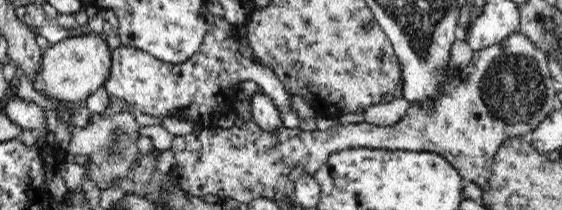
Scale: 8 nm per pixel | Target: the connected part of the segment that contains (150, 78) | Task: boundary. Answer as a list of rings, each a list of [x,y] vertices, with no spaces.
[[[216,18],[209,25],[209,33],[205,35],[203,43],[198,51],[189,57],[189,60],[179,64],[169,64],[156,59],[151,53],[142,51],[137,47],[121,44],[111,53],[111,71],[104,81],[102,88],[111,96],[121,99],[122,103],[128,102],[135,106],[141,113],[157,117],[176,117],[183,120],[191,119],[198,129],[216,127],[221,115],[233,113],[237,102],[237,84],[240,81],[255,81],[274,103],[274,107],[280,113],[283,127],[289,129],[299,128],[302,122],[299,111],[291,106],[291,92],[285,88],[285,84],[277,77],[277,74],[262,64],[244,59],[239,50],[239,42],[236,38],[236,28],[224,18]]]

